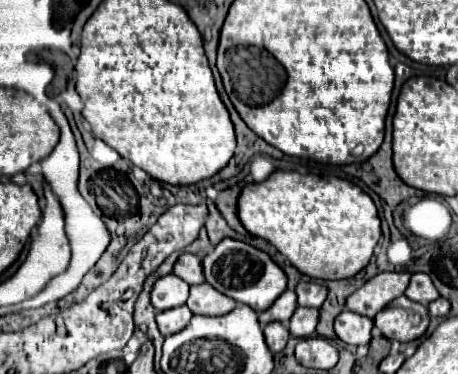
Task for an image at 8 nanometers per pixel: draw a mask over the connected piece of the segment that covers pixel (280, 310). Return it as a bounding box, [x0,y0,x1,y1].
[259,291,297,327]

